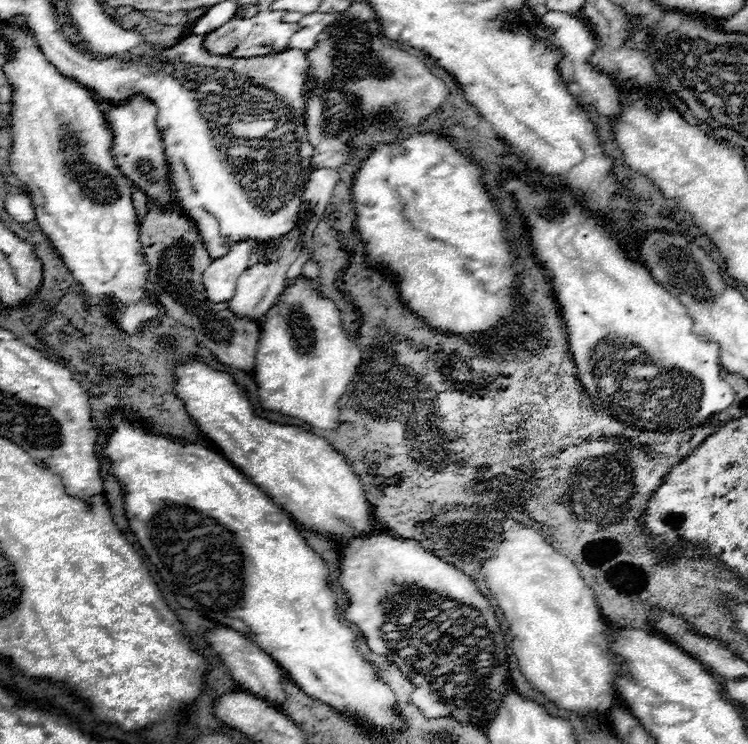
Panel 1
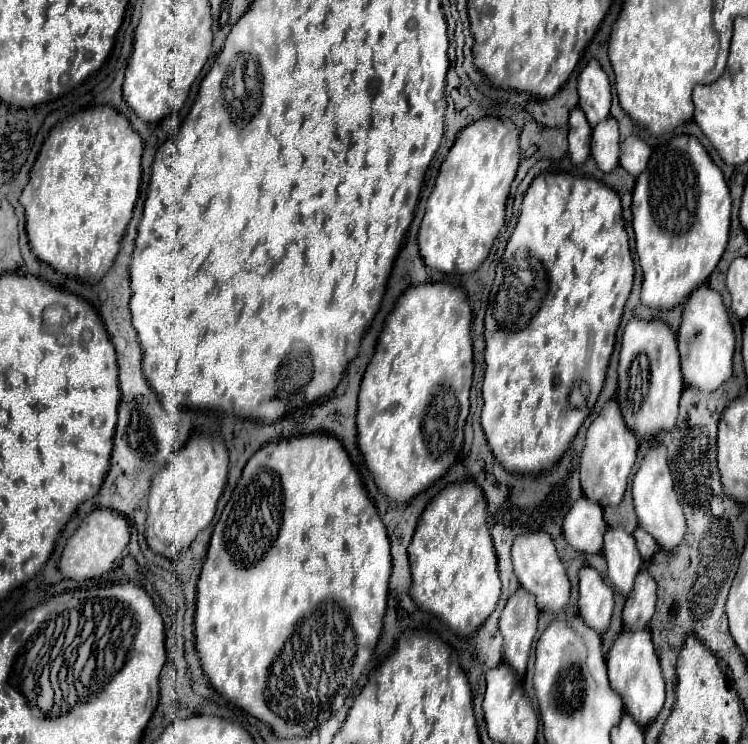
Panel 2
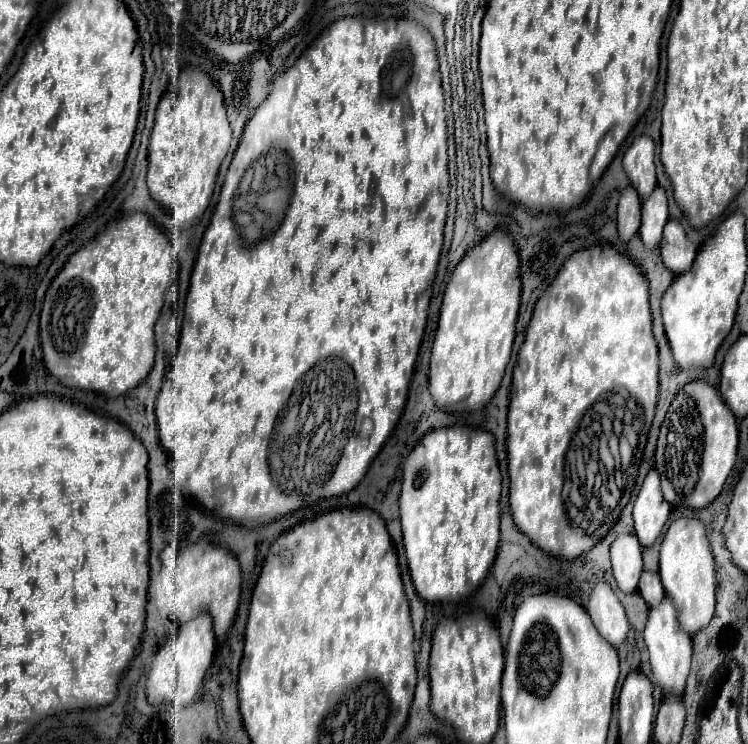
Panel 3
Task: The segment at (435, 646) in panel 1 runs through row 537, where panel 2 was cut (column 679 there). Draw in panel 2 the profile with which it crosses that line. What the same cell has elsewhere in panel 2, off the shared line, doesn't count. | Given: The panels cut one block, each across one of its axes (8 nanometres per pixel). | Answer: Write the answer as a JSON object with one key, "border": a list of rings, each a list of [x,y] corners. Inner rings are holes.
{"border":[[[632,318],[622,334],[622,348],[620,348],[620,364],[618,364],[618,394],[616,400],[620,404],[622,416],[628,422],[628,428],[638,436],[638,440],[652,438],[660,430],[670,430],[676,424],[678,416],[678,400],[680,392],[684,390],[682,374],[680,374],[680,358],[676,350],[676,334],[664,324],[662,320],[640,320]]]}

